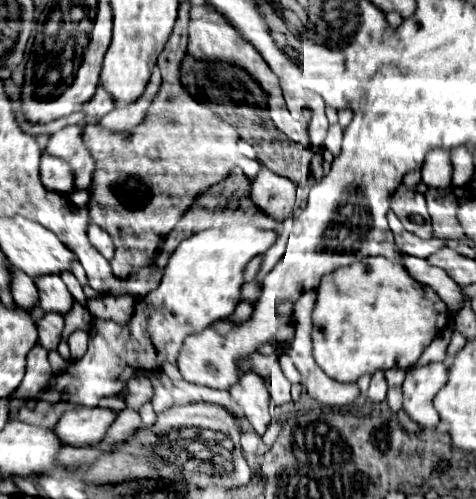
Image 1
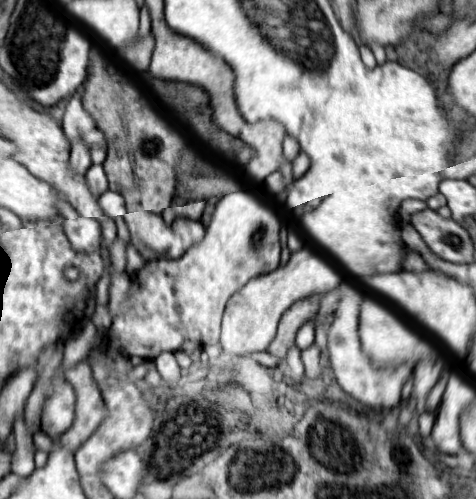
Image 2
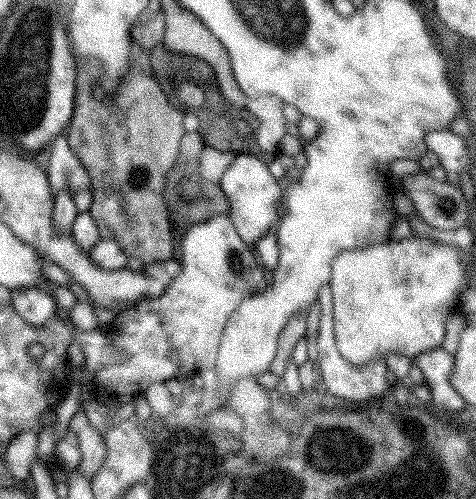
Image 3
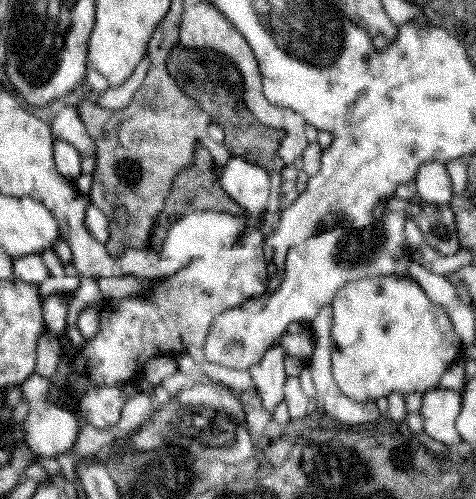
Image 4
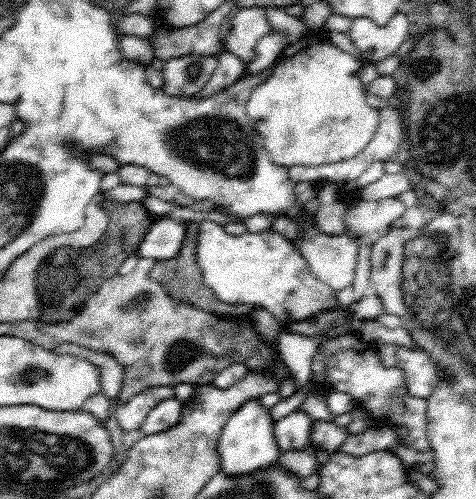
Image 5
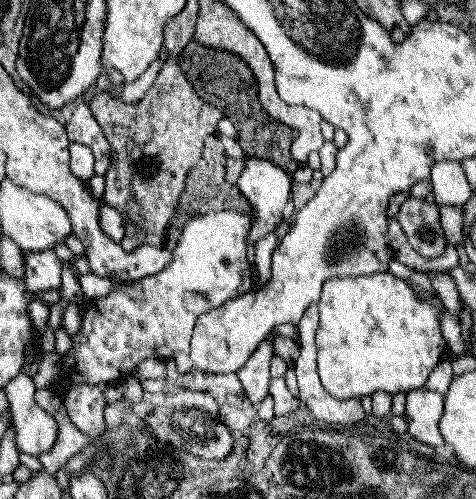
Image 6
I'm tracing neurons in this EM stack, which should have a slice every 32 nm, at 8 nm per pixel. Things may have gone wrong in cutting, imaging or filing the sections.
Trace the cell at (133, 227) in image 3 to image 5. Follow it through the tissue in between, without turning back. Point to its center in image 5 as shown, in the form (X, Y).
(160, 343)

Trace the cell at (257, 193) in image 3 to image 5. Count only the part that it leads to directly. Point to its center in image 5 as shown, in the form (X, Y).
(164, 239)

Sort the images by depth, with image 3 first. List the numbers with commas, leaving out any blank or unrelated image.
3, 2, 6, 4, 1, 5

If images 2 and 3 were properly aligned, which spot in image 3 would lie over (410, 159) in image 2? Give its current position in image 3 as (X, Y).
(421, 98)

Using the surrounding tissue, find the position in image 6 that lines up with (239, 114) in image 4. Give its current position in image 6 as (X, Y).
(255, 112)

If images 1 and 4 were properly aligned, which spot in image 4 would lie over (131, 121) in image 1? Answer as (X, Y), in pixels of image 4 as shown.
(123, 106)

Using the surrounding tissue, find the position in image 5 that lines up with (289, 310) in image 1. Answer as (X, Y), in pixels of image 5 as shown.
(307, 185)

